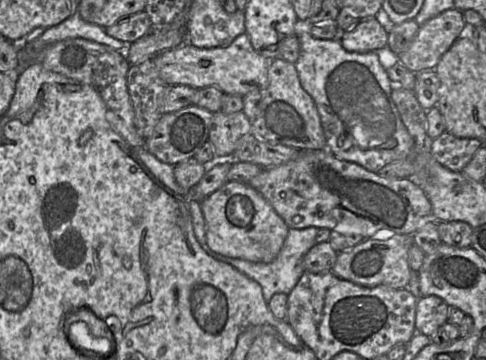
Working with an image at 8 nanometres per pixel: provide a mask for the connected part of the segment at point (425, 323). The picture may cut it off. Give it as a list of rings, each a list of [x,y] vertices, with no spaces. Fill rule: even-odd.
[[[435,295],[422,296],[416,307],[416,333],[433,336],[438,328],[448,322],[450,306]]]

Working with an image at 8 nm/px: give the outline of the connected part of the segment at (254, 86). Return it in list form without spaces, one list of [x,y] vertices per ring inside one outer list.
[[[247,33],[236,37],[228,47],[203,49],[185,43],[159,53],[154,59],[160,77],[167,85],[185,85],[195,89],[214,86],[225,94],[241,97],[267,87],[271,62],[253,48]]]

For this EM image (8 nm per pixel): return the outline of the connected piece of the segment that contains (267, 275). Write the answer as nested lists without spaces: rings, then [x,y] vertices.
[[[314,226],[296,229],[289,228],[287,237],[282,249],[277,257],[270,263],[254,263],[244,259],[227,257],[219,253],[209,251],[209,255],[216,259],[222,260],[235,267],[246,276],[256,281],[262,288],[263,297],[266,302],[270,301],[276,293],[288,295],[296,286],[300,277],[304,273],[303,260],[307,252],[315,245],[318,228]]]

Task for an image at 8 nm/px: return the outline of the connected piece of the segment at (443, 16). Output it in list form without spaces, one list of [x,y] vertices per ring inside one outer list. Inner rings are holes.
[[[446,10],[419,26],[410,46],[397,59],[412,72],[434,70],[444,53],[467,30],[462,11]]]

